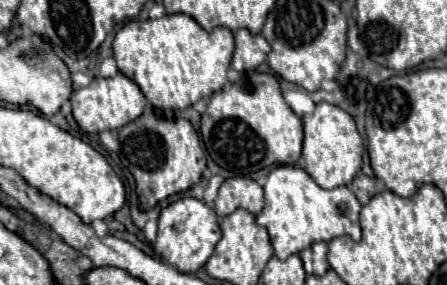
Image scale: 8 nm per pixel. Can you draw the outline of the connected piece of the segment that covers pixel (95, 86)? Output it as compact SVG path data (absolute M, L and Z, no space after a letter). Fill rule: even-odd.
M118 72L112 78L94 78L88 86L76 88L70 96L70 102L74 120L84 132L102 132L102 130L118 130L124 124L138 118L144 110L146 98L134 80Z

